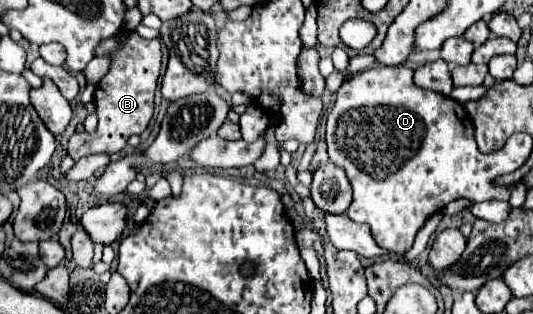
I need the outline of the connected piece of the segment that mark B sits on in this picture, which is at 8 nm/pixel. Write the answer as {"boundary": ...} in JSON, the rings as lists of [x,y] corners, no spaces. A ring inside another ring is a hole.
{"boundary":[[[130,32],[124,48],[116,50],[116,46],[118,46],[118,36],[100,42],[100,46],[96,49],[96,56],[102,54],[112,56],[112,66],[96,88],[95,106],[98,124],[94,134],[72,134],[68,142],[70,156],[88,156],[100,152],[116,154],[128,144],[128,138],[132,134],[142,134],[152,118],[154,90],[158,84],[160,64],[162,64],[162,42],[160,38],[144,40],[136,32]]]}

